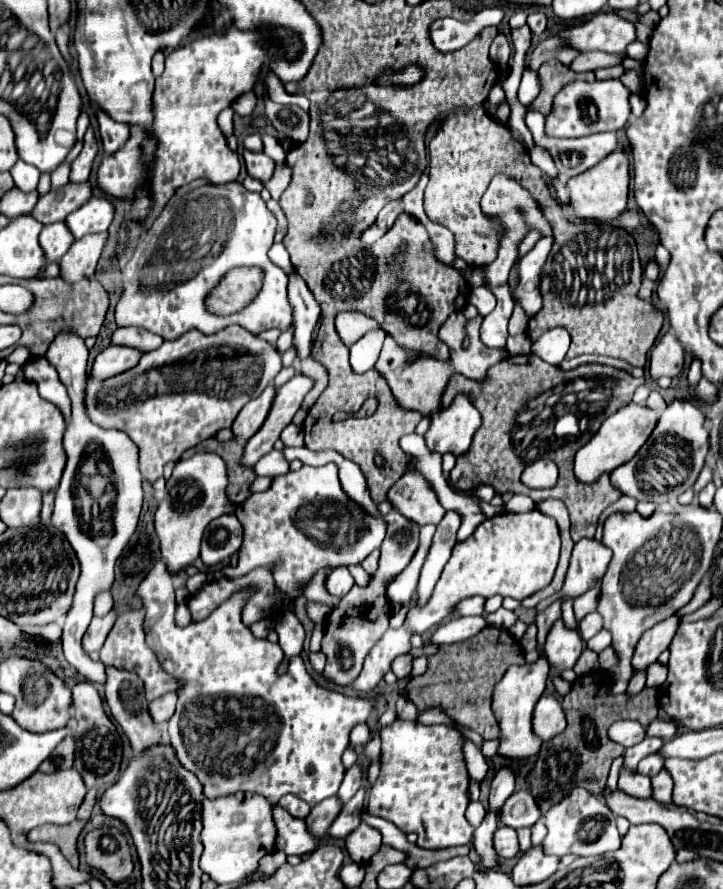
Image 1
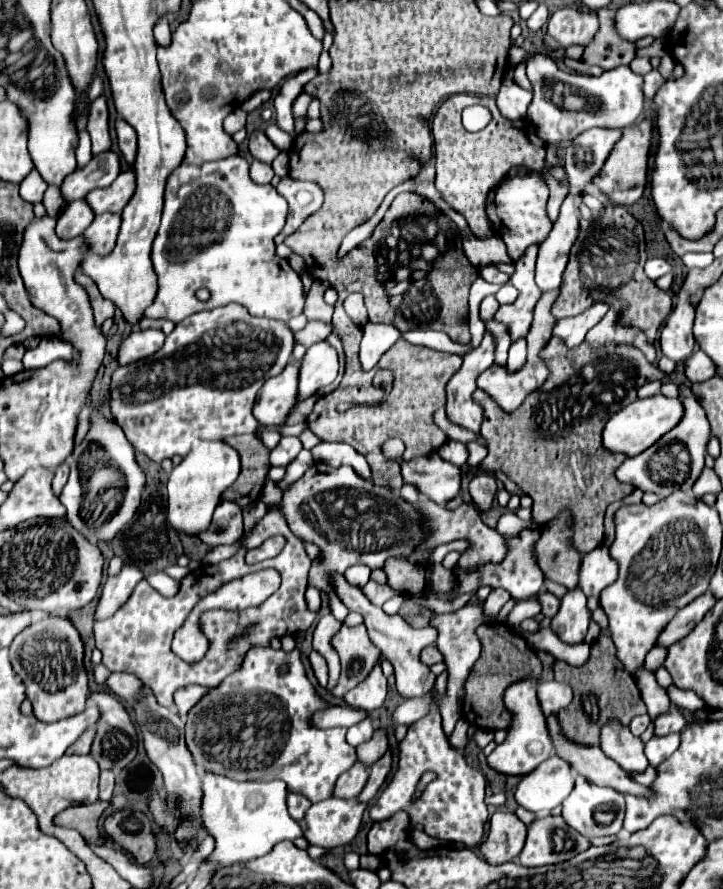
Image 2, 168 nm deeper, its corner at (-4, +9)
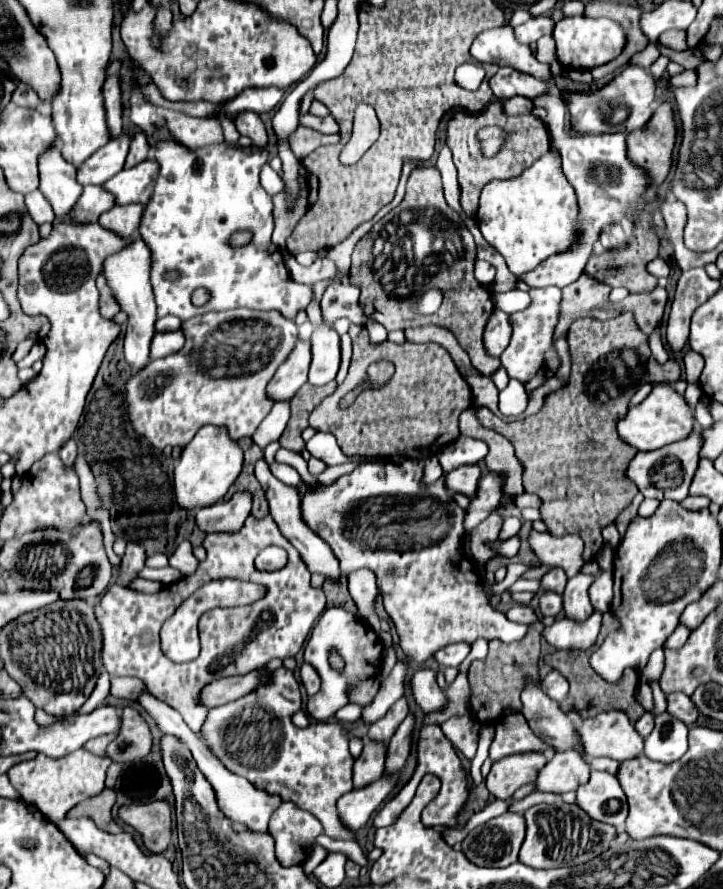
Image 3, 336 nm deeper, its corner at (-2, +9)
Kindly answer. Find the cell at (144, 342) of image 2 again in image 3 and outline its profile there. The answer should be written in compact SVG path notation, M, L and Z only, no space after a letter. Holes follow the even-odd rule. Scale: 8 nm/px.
M181 330L177 332L157 332L151 340L151 358L163 358L169 354L175 354L183 346L183 334Z

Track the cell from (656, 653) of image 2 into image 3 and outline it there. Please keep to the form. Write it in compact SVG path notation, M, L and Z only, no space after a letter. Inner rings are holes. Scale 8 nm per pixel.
M677 626L677 628L675 628L675 632L673 632L673 634L667 638L667 642L663 644L663 648L679 650L679 648L685 644L687 636L689 636L689 628L685 628L685 626Z

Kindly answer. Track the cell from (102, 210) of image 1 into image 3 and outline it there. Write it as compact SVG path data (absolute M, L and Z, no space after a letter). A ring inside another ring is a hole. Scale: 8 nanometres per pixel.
M145 160L133 168L121 170L117 176L107 180L103 188L113 194L115 204L147 204L151 190L153 190L153 180L157 178L157 162L155 160Z

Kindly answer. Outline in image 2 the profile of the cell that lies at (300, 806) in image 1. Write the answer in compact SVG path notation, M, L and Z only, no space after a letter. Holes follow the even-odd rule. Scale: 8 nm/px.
M291 792L291 794L287 796L287 806L289 806L289 814L291 814L291 818L299 822L299 820L303 820L303 816L305 816L305 812L309 810L311 802L309 802L305 796Z

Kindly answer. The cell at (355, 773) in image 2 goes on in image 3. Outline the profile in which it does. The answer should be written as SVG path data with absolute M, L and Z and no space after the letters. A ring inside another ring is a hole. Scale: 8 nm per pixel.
M365 740L361 756L353 764L353 788L363 788L369 782L375 782L383 774L385 762L385 744Z

